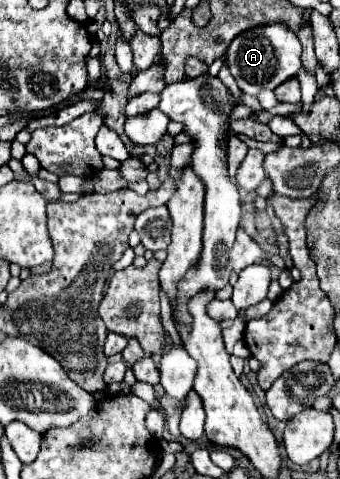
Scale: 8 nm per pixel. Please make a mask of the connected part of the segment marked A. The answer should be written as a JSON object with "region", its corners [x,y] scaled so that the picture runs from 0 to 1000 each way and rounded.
{"region":[[[812,48],[812,52],[753,56],[753,61],[706,69],[676,90],[665,119],[671,119],[671,144],[676,144],[682,161],[694,165],[700,182],[718,194],[753,198],[771,186],[812,186],[835,169],[865,161],[888,140],[882,111],[888,111],[888,94],[882,94],[876,77],[865,73],[865,65],[853,65],[829,48]]]}

